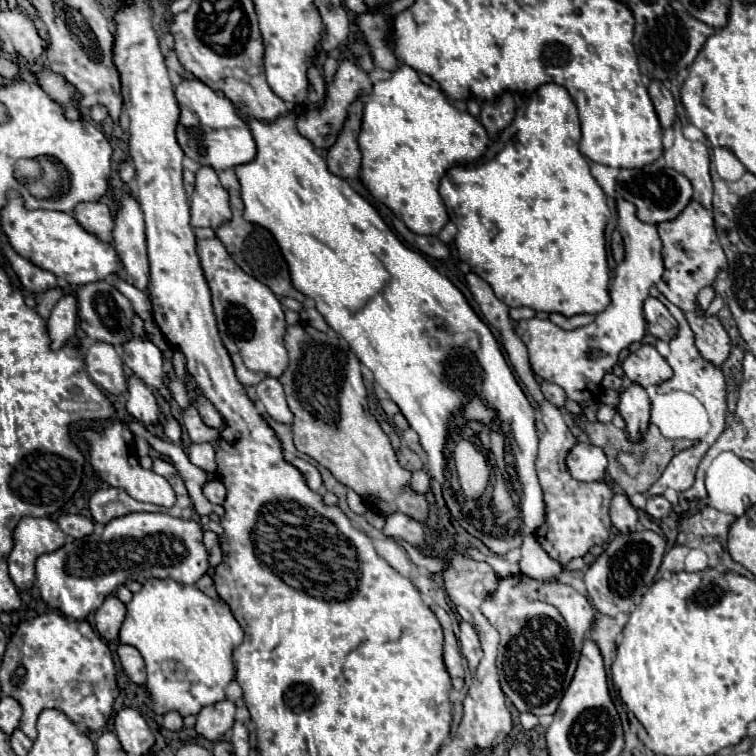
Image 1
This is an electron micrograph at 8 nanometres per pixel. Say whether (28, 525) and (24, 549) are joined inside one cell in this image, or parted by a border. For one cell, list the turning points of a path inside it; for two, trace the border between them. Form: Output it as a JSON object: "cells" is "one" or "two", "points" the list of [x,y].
{"cells":"one","points":[[31,538]]}

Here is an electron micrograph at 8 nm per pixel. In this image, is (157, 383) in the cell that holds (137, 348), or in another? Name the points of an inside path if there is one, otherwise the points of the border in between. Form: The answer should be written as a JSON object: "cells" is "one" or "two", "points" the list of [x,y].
{"cells":"one","points":[[146,372]]}

